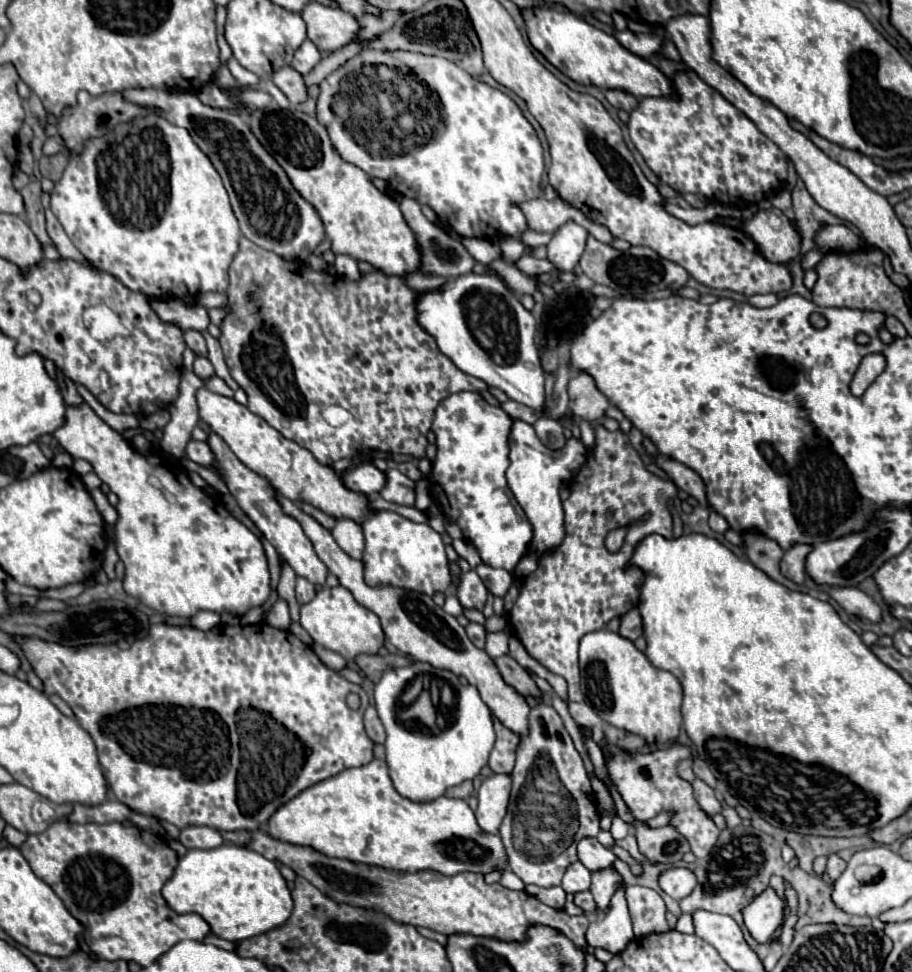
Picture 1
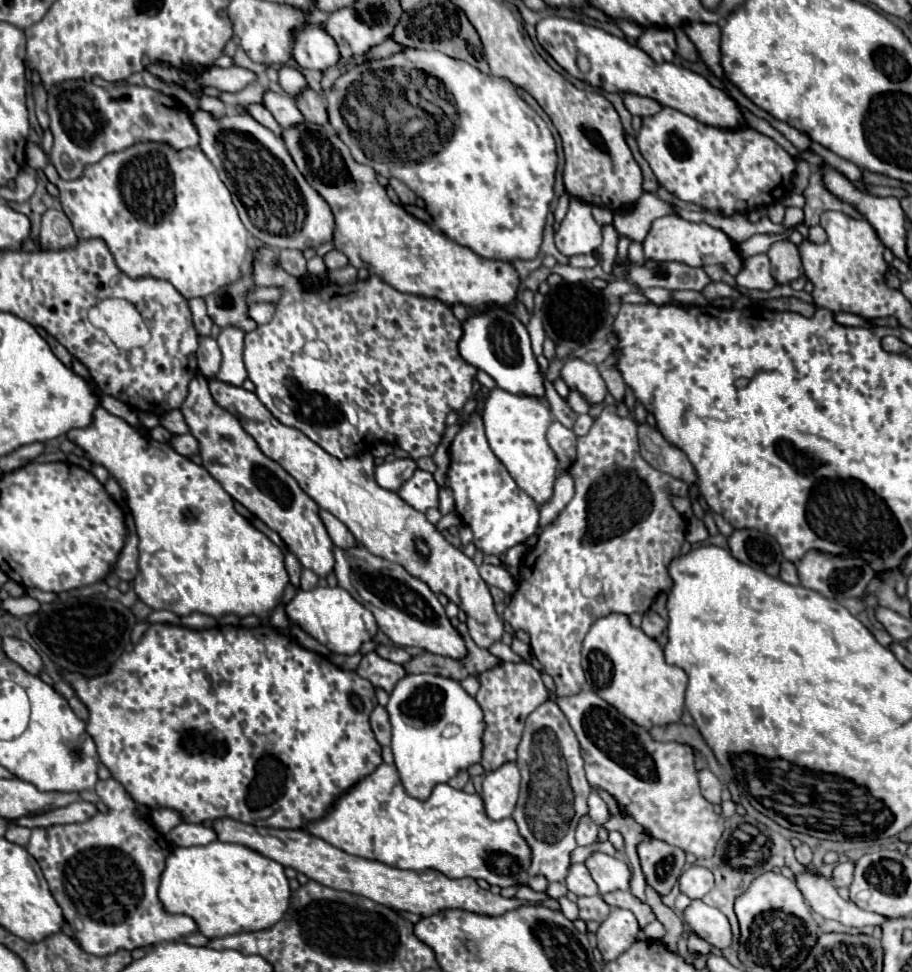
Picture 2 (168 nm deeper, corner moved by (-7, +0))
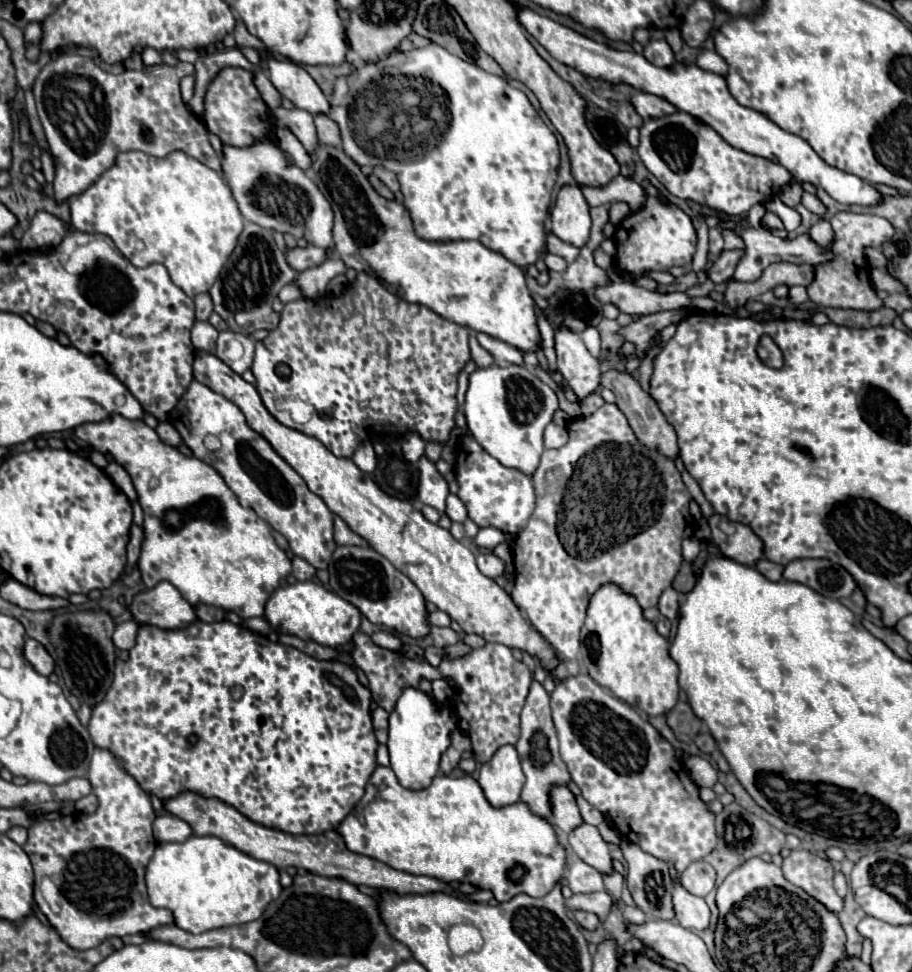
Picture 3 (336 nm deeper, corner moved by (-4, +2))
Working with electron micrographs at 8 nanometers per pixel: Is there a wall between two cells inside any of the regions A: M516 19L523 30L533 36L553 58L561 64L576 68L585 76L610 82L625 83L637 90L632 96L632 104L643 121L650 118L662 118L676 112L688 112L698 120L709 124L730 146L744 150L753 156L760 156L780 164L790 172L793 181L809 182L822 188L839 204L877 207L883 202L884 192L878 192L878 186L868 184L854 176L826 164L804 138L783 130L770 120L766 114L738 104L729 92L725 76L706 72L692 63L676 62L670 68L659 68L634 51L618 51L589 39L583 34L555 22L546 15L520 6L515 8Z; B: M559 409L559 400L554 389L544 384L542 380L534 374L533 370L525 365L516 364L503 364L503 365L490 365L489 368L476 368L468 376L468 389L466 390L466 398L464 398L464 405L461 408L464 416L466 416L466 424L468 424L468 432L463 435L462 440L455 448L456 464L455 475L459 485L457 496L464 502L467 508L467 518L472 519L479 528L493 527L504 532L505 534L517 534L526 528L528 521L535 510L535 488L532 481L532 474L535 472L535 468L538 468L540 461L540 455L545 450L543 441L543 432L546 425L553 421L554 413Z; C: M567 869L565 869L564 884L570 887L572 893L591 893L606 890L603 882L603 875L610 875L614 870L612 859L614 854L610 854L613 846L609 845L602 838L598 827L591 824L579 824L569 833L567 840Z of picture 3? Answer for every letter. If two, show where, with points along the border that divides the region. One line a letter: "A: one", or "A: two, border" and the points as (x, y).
A: two, border (637, 91), (643, 90), (664, 97), (679, 110)
B: two, border (466, 433), (470, 434), (503, 465), (519, 469), (530, 476)
C: two, border (568, 850), (572, 850), (584, 861), (595, 867), (602, 875)

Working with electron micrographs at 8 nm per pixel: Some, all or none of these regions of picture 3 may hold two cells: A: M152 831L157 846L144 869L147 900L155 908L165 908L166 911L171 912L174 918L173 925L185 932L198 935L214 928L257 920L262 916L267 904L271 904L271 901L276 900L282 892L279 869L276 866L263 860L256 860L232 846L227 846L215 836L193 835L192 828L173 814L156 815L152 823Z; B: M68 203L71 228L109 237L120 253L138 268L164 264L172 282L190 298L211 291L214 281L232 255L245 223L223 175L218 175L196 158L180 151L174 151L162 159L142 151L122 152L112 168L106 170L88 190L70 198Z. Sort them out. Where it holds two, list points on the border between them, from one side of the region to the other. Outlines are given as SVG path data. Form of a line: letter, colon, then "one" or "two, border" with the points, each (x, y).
A: two, border (192, 835), (177, 842), (162, 841), (157, 843)
B: one

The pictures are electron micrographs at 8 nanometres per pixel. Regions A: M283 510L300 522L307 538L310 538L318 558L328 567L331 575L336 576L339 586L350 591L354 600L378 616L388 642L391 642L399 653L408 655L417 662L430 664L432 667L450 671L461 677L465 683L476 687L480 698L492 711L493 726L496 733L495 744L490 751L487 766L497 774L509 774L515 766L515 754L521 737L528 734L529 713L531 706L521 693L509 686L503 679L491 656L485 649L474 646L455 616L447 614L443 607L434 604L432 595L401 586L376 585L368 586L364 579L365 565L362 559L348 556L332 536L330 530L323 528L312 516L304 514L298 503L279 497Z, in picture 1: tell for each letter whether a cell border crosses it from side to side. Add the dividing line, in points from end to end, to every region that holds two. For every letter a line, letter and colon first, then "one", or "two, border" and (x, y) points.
A: two, border (493, 717), (496, 717), (520, 737)

